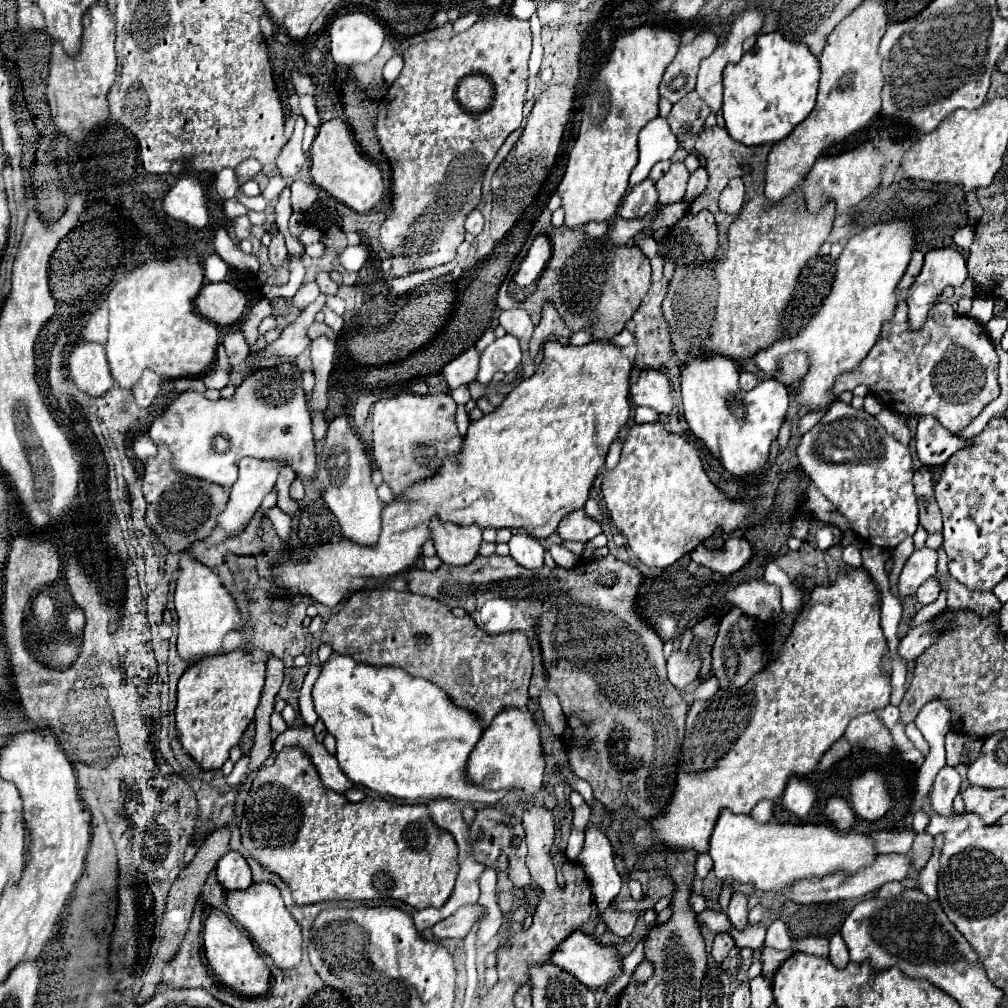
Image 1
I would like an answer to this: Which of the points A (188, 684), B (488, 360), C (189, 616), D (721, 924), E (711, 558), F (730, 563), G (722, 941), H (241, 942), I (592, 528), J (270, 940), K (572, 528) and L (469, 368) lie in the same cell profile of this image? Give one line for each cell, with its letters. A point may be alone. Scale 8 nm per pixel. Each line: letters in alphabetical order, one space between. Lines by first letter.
A
B
C
D
E F
G
H
I K
J
L

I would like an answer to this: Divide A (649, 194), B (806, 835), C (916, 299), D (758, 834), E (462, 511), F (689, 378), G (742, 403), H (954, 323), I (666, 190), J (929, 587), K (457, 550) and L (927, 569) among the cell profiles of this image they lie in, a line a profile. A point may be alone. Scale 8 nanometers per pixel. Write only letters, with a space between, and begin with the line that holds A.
A
B D
C
E
F G
H
I
J
K
L

